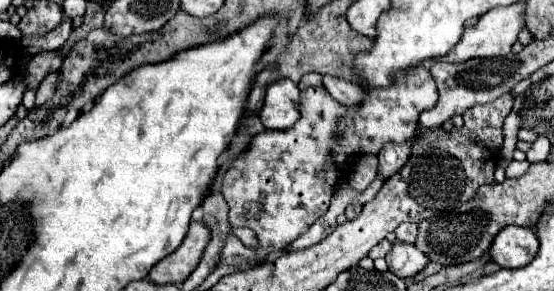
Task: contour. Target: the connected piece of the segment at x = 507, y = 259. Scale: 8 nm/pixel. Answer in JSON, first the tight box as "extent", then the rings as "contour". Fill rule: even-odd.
{"extent":[490,228,538,268],"contour":[[[504,228],[490,246],[490,260],[500,268],[520,268],[534,260],[538,238],[530,228]]]}

